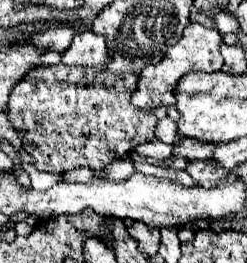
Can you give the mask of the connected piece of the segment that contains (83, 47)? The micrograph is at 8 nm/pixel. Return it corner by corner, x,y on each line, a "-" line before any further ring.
92,31
78,33
70,47
62,55
64,65
88,65
88,67
104,67
108,59
106,39
102,35
94,35

